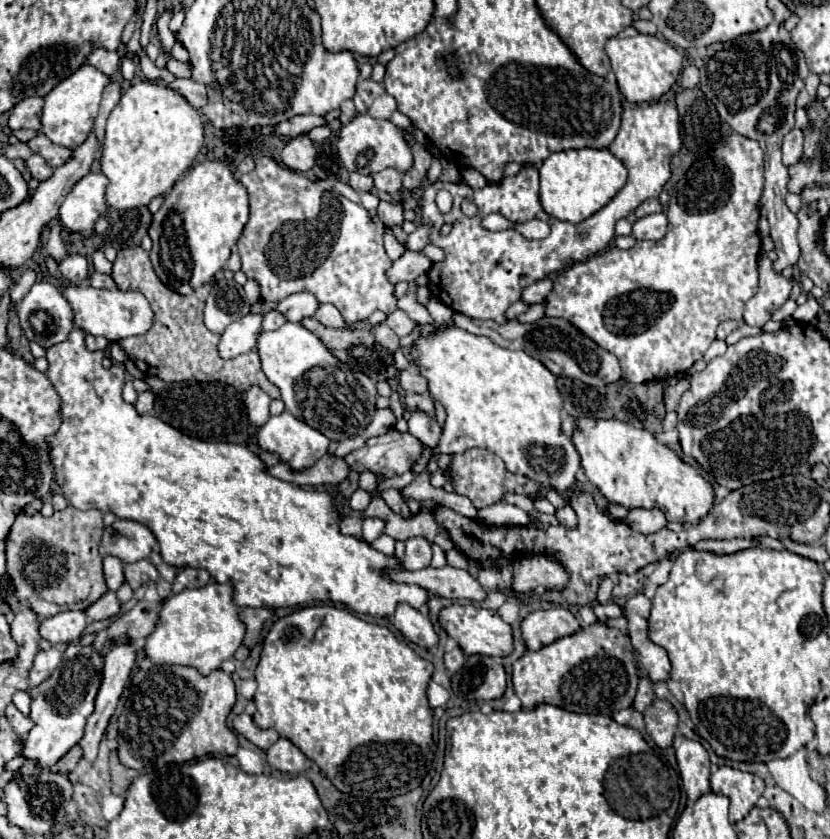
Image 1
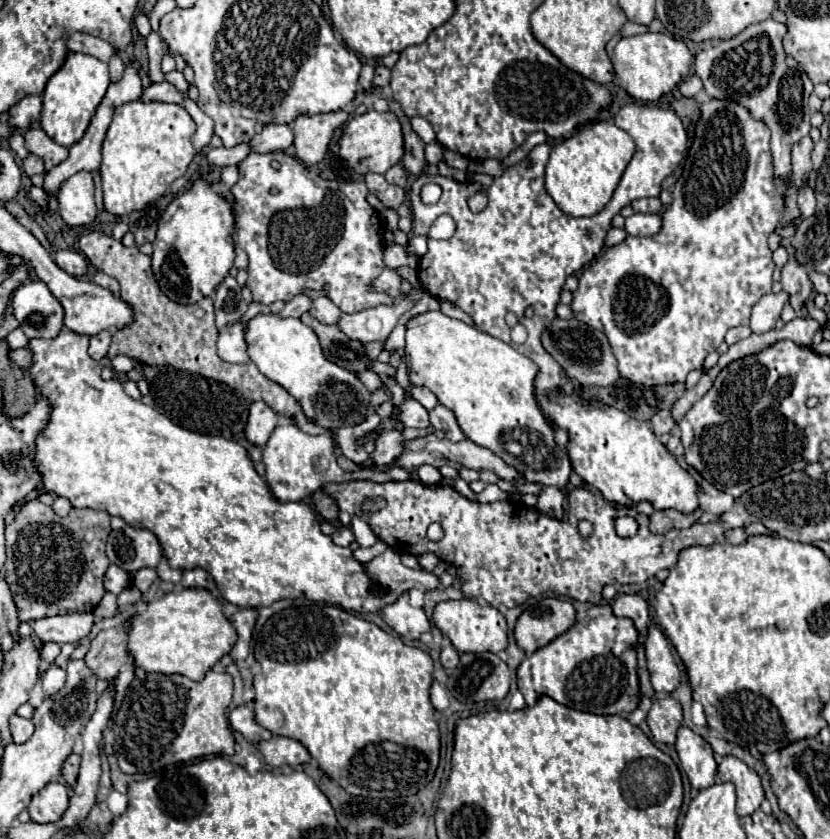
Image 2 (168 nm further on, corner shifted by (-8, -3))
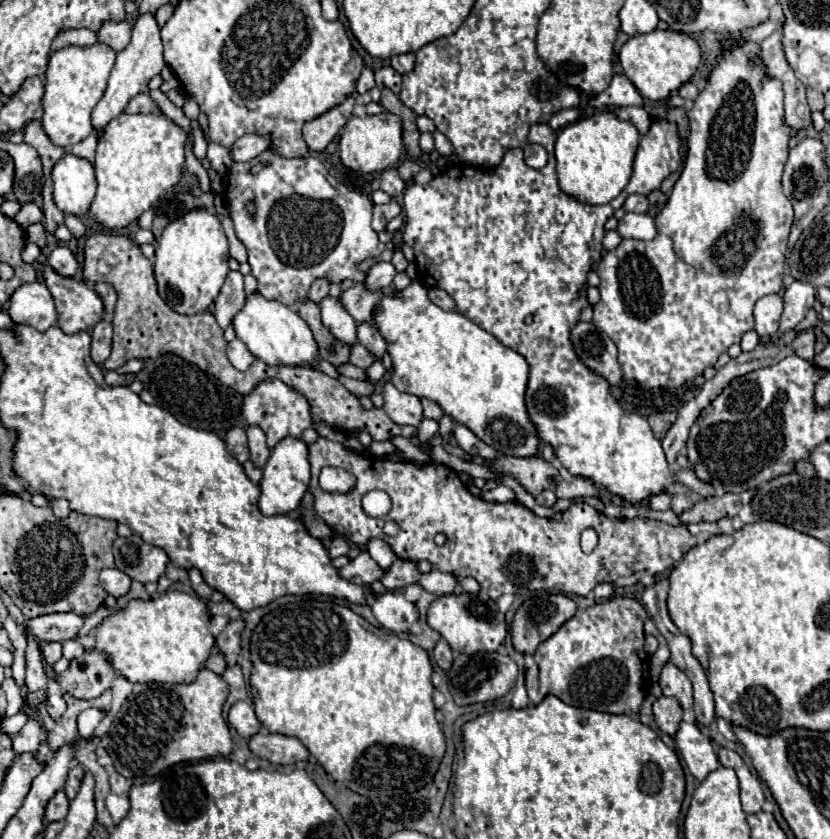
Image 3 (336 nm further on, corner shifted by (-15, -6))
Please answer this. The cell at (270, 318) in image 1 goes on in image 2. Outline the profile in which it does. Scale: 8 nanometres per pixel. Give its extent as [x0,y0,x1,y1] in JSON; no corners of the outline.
[279,293,311,317]

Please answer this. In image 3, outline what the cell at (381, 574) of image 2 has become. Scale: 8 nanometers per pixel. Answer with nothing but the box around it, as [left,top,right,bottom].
[340,550,384,584]

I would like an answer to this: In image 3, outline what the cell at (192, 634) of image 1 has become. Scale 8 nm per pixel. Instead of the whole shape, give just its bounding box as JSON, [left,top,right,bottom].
[96,592,216,684]

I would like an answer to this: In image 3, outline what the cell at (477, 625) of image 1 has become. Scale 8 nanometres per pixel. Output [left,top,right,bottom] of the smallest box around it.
[428,594,508,654]

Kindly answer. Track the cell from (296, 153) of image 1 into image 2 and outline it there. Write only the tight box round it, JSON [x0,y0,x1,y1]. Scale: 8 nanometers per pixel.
[293,111,349,165]

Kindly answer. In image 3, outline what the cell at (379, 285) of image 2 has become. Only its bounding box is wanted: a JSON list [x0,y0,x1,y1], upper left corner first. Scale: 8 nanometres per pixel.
[340,284,398,322]

